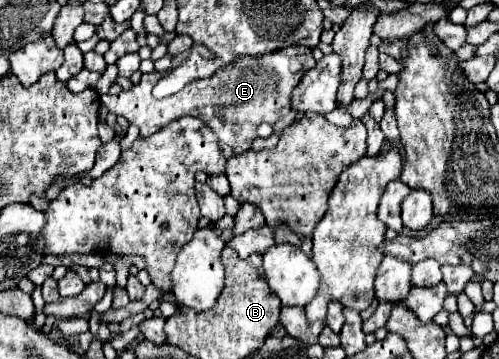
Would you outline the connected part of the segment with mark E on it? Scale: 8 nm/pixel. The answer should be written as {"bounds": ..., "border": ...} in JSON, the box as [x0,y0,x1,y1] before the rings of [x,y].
{"bounds":[100,46,316,158],"border":[[[288,46],[280,52],[270,52],[260,58],[240,56],[228,68],[216,72],[212,78],[194,80],[186,84],[178,94],[164,100],[156,100],[152,96],[152,88],[160,78],[158,72],[144,74],[140,84],[128,92],[120,92],[116,96],[105,94],[100,99],[110,112],[114,112],[116,116],[124,116],[126,120],[130,120],[130,124],[136,124],[140,128],[140,138],[152,136],[154,132],[182,116],[200,116],[204,124],[208,124],[218,136],[222,154],[230,158],[250,150],[250,144],[256,138],[256,126],[260,122],[276,122],[286,116],[286,110],[290,110],[292,90],[314,64],[316,60],[310,48]]]}

